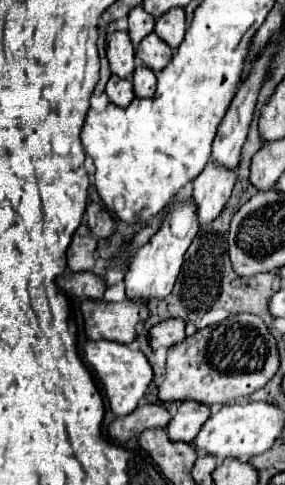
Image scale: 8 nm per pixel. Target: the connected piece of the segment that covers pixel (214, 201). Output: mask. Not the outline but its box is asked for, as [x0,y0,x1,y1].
[193,163,235,225]

